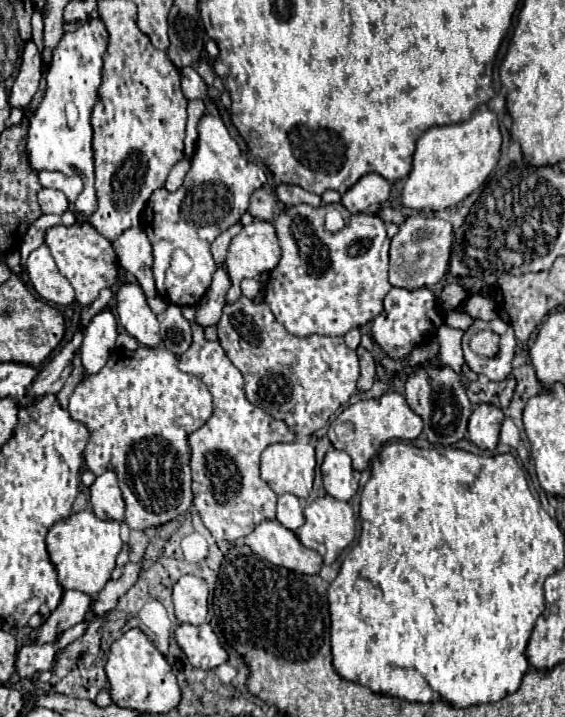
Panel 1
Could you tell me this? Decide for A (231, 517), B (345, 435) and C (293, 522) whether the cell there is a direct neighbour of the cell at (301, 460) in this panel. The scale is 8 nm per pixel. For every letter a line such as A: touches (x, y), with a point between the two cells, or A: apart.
A: touches (260, 463)
B: apart
C: touches (293, 495)

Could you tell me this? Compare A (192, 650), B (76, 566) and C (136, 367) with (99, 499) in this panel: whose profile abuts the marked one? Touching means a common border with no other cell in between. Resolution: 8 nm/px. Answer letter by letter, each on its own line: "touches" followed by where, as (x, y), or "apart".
A: apart
B: touches (103, 519)
C: touches (119, 489)

